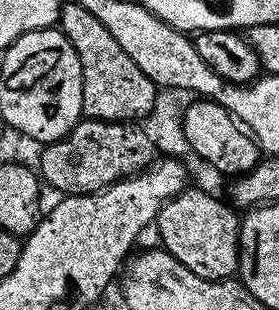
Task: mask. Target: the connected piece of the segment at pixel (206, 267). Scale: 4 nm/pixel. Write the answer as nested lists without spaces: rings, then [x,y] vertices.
[[[194,185],[186,186],[160,209],[156,220],[161,246],[184,269],[192,269],[196,277],[229,279],[238,270],[238,225],[240,215],[225,198],[217,199]]]

